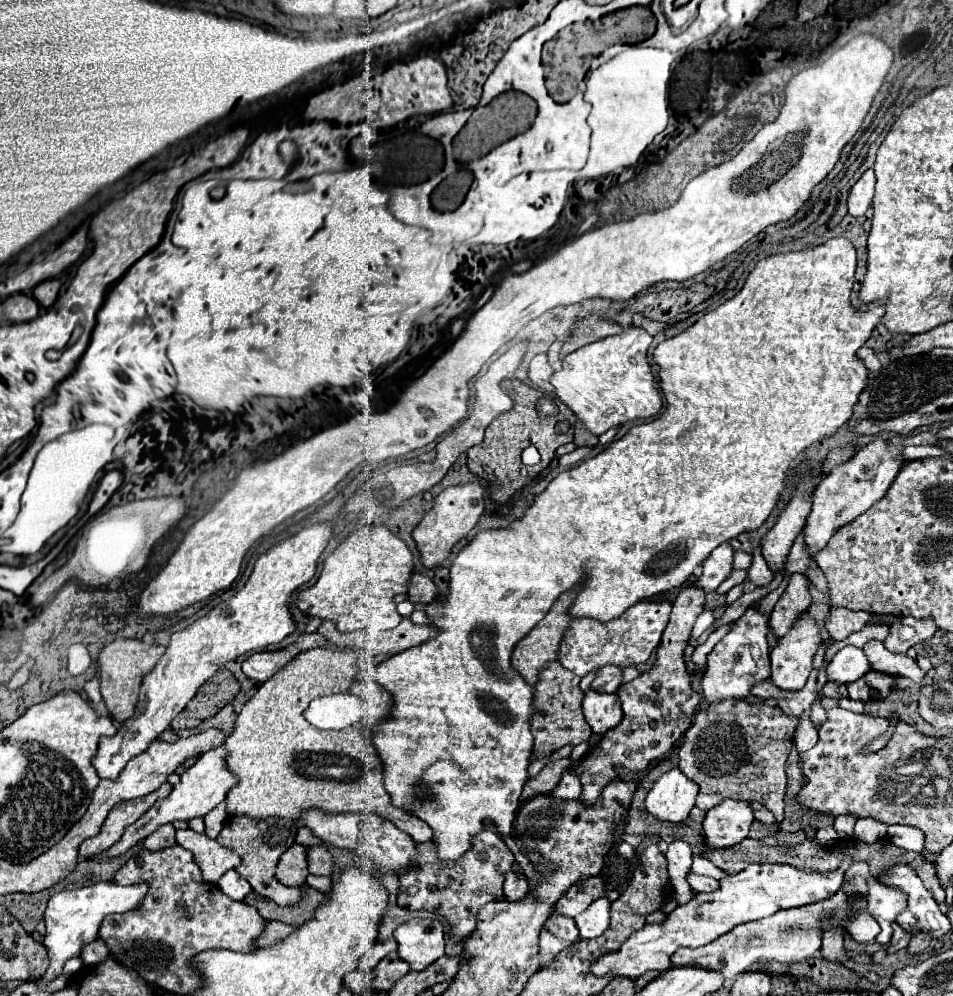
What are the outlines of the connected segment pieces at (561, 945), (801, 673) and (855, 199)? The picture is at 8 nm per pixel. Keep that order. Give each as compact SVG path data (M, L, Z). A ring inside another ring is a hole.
M541 931L541 939L539 939L541 963L551 963L559 951L563 951L563 949L570 945L571 943L567 943L567 941L559 941L549 931Z
M803 611L795 623L791 625L791 629L787 631L787 635L783 635L779 639L779 643L771 649L771 681L787 691L797 691L805 685L811 669L813 669L813 657L817 653L817 647L821 643L821 631L819 625L815 623L813 617L809 617L807 611Z
M867 169L861 179L851 187L849 191L849 215L861 217L873 203L873 187L875 187L875 175L873 169Z

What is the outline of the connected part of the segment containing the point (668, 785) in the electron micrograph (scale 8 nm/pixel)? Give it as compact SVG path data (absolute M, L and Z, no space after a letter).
M677 767L661 775L651 787L645 807L651 815L661 821L681 823L689 817L689 811L695 807L697 783L687 779Z

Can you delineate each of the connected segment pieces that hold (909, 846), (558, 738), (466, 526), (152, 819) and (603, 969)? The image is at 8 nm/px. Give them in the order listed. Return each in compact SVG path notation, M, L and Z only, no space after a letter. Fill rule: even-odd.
M891 825L887 827L887 837L893 841L893 845L903 847L907 851L923 851L923 833L915 827L907 825Z
M549 661L541 673L539 673L539 681L535 685L535 697L533 706L534 714L530 719L530 729L535 737L535 749L533 755L535 757L549 757L555 749L563 747L563 745L579 745L583 741L587 741L591 737L591 727L587 725L583 711L581 711L581 701L583 701L583 693L579 689L579 681L577 675L573 675L571 671L565 671L557 661Z
M467 483L467 485L447 487L435 497L431 511L421 519L421 523L413 531L413 539L417 543L417 549L421 553L425 567L435 567L443 559L447 559L451 553L451 547L475 527L481 513L485 511L483 491L485 489L481 483Z
M225 745L213 747L209 751L205 751L195 765L191 765L183 775L181 781L173 787L173 791L169 793L169 797L165 799L157 799L157 803L141 817L137 819L133 825L129 825L123 833L123 837L107 851L103 853L99 859L109 859L109 857L119 857L123 855L127 849L131 849L133 845L137 845L139 841L143 841L145 837L149 837L153 831L157 831L157 827L165 825L165 823L173 823L177 819L193 819L193 817L205 817L213 807L217 807L221 801L225 801L227 793L237 785L237 777L227 769L227 753L225 753Z
M846 858L837 871L831 873L805 873L801 869L795 869L791 865L749 865L745 871L735 873L735 875L727 875L723 879L719 879L719 889L711 891L711 893L695 893L693 899L687 905L679 905L673 913L669 913L665 917L663 923L647 923L641 931L635 931L629 939L623 941L623 945L617 951L605 953L601 955L593 965L591 965L591 973L595 977L605 977L605 975L613 975L613 977L629 977L629 979L637 979L639 975L655 969L655 971L667 971L671 965L671 955L679 949L679 947L701 947L711 943L713 939L729 933L733 927L741 925L741 923L749 923L749 921L757 921L763 917L769 917L781 909L791 909L791 907L803 907L809 903L817 903L823 901L831 895L835 895L841 889L843 883L843 875L841 871L846 871L853 860Z

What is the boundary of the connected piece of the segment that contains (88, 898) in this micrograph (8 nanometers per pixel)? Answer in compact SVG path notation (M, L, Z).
M99 881L91 887L81 887L81 889L71 889L71 891L61 891L57 895L53 895L49 899L49 905L45 909L45 927L47 933L43 937L43 943L49 951L49 969L45 973L47 979L55 979L61 975L63 965L67 959L71 957L79 957L81 947L85 943L91 943L97 939L97 931L99 925L103 921L105 915L111 913L125 913L135 909L137 901L145 897L145 885L137 883L137 885L129 885L129 887L121 887L115 885L111 881Z

